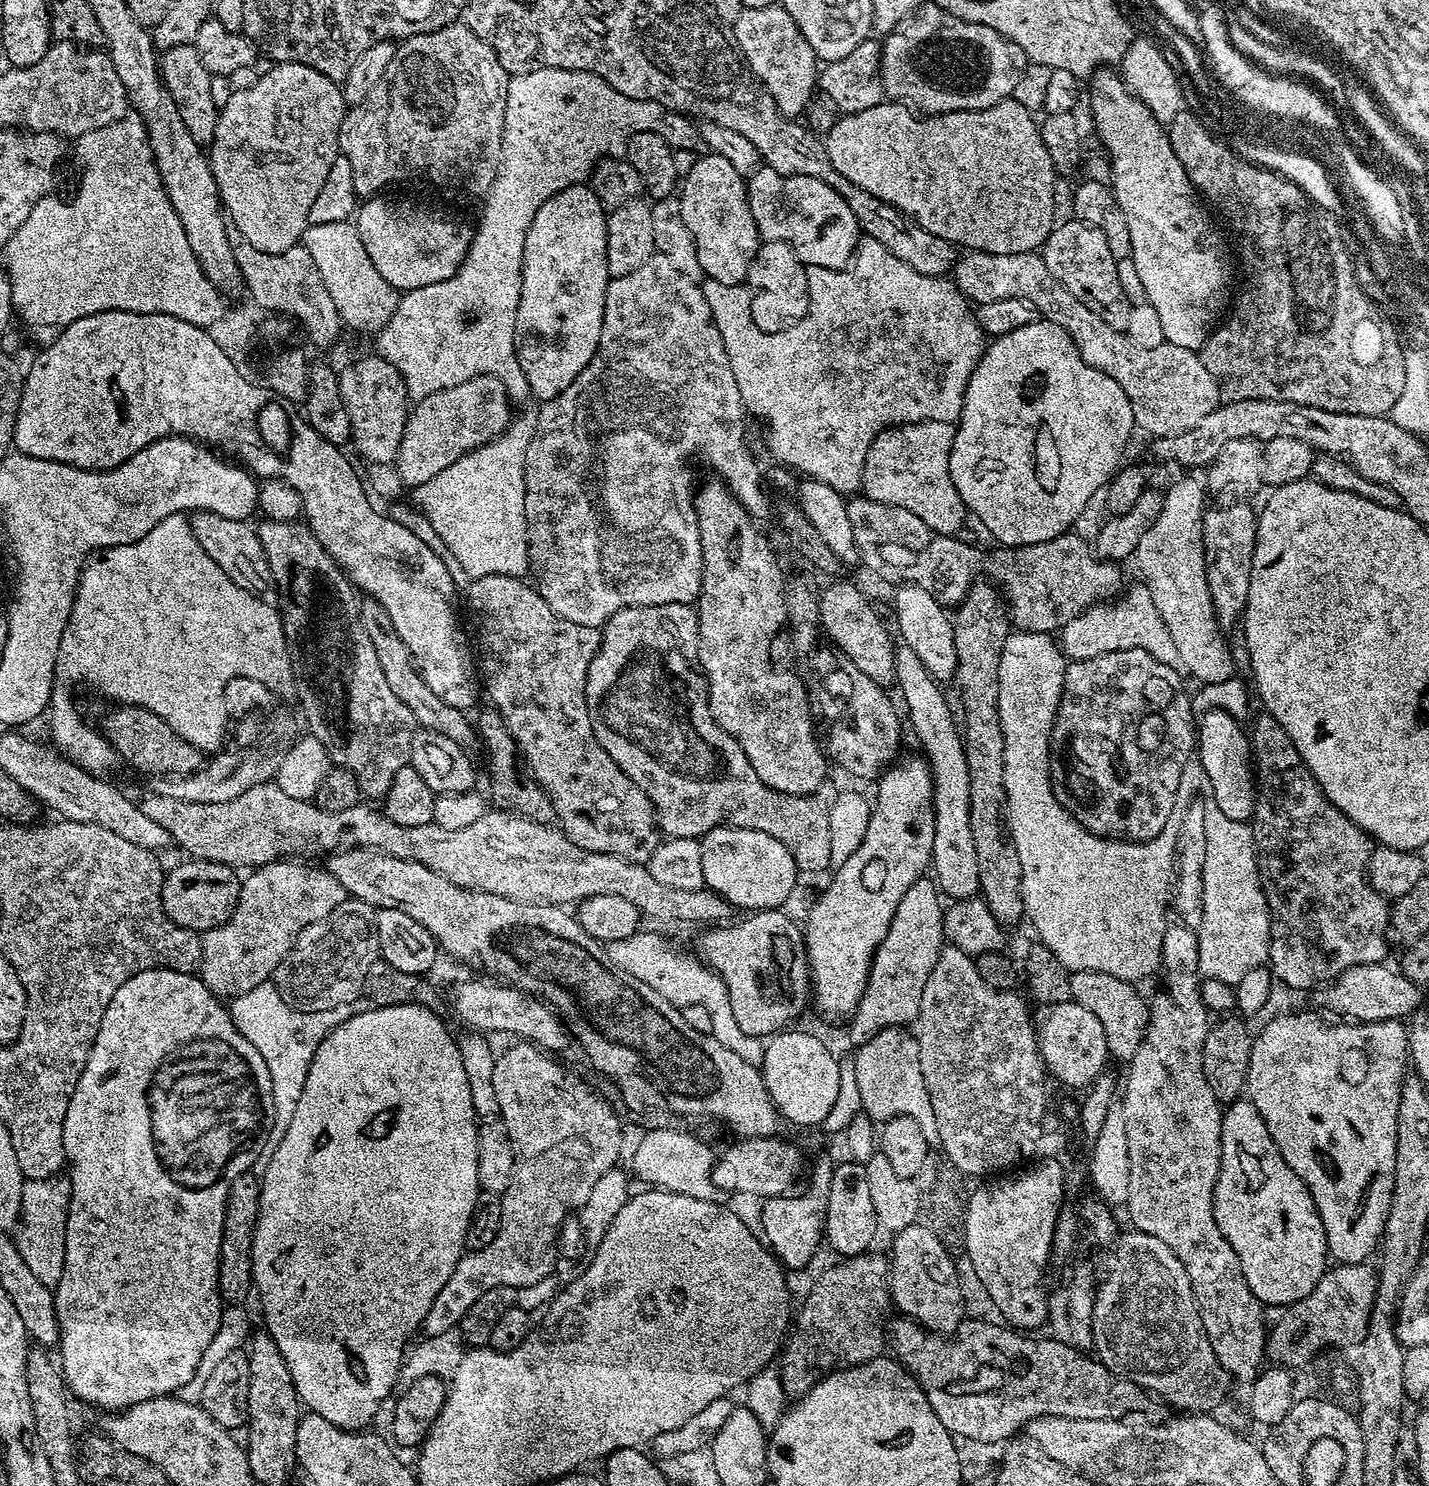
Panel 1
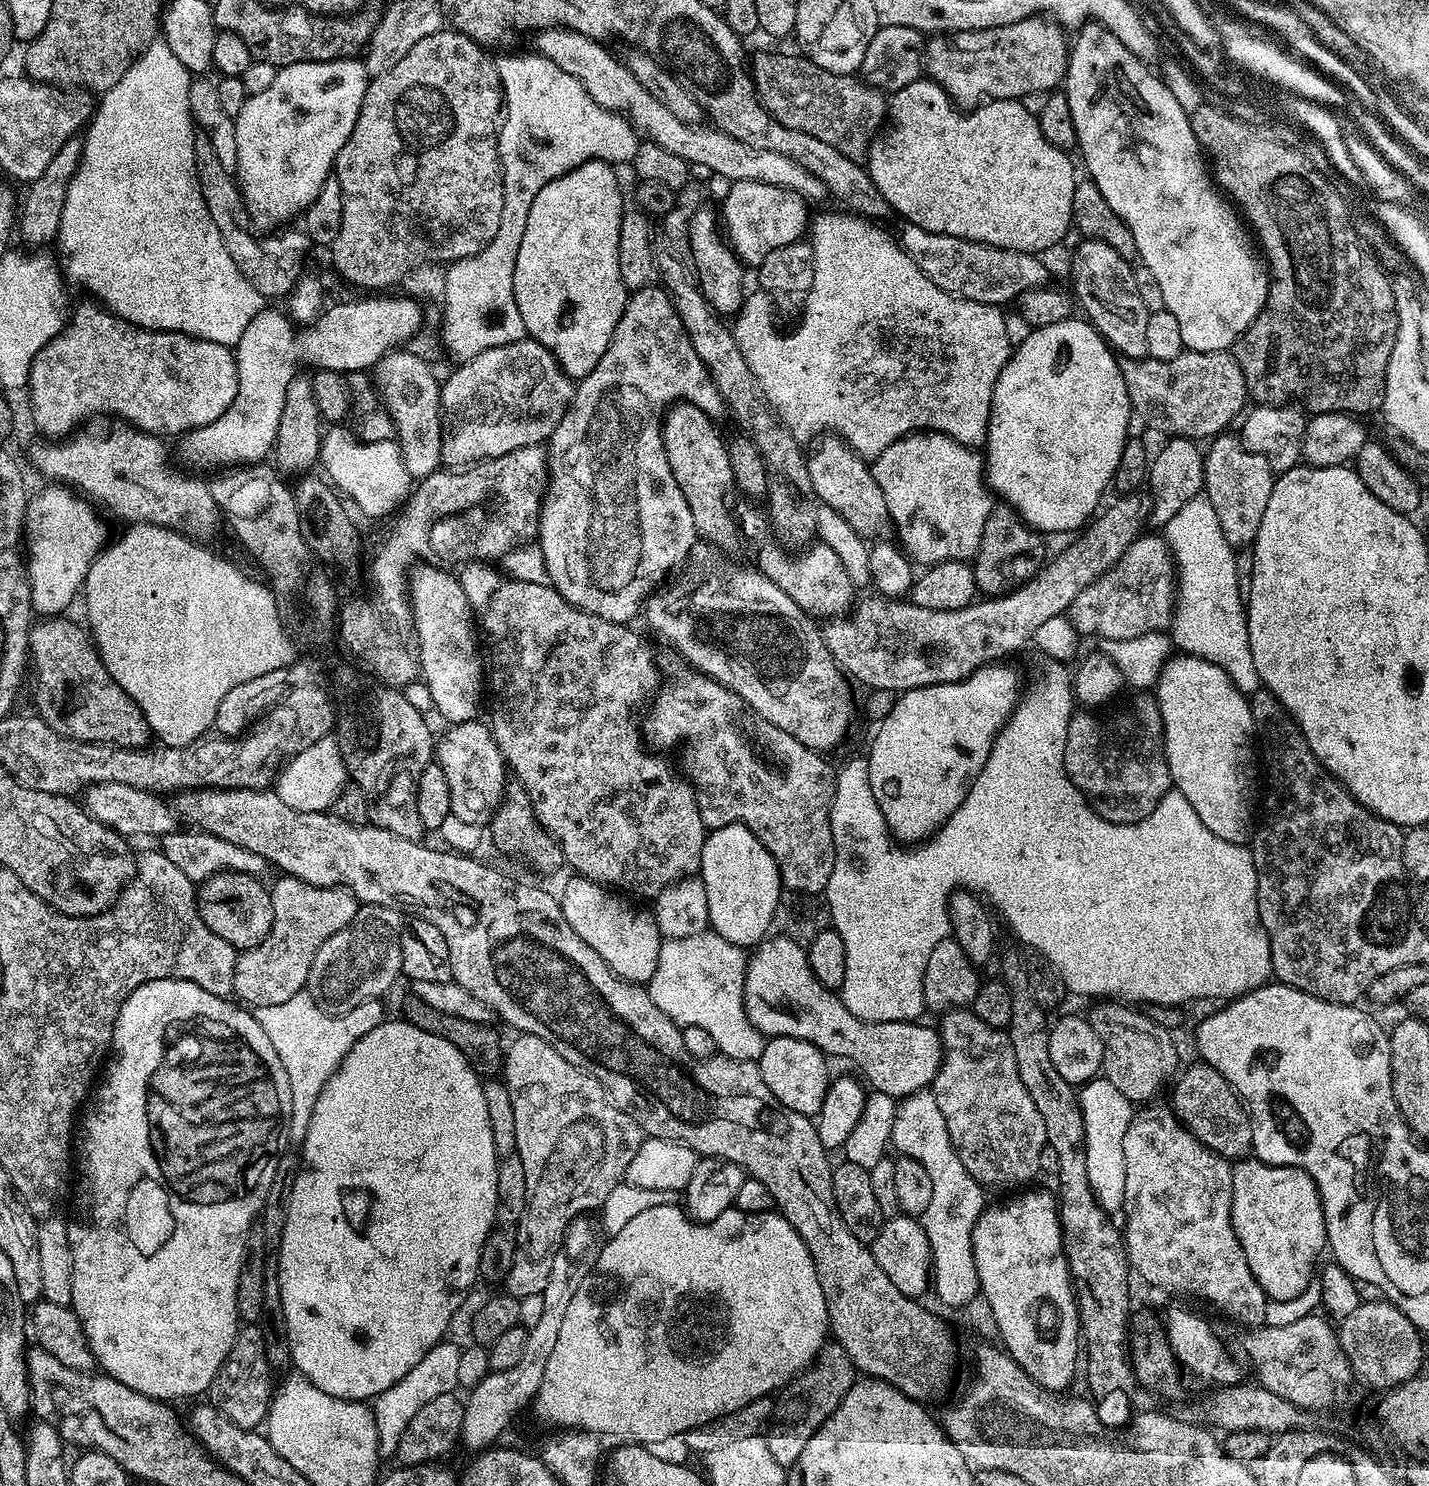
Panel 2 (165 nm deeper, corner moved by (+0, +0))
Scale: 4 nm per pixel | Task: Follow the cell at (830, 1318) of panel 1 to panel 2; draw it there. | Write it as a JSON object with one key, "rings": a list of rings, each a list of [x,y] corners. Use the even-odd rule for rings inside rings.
{"rings":[[[825,1343],[811,1365],[799,1376],[795,1376],[789,1384],[784,1385],[779,1393],[778,1414],[773,1415],[766,1432],[770,1454],[774,1454],[774,1462],[791,1466],[798,1454],[806,1450],[806,1442],[814,1438],[822,1422],[826,1422],[826,1418],[830,1418],[830,1414],[838,1410],[842,1398],[846,1398],[846,1394],[857,1380],[857,1370],[846,1350],[842,1350],[838,1343]]]}

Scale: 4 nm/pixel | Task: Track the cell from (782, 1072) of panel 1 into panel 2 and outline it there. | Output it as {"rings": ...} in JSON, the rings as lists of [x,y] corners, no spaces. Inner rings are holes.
{"rings":[[[773,1036],[765,1043],[758,1063],[762,1070],[762,1082],[770,1086],[770,1094],[774,1094],[774,1098],[783,1108],[789,1108],[809,1118],[819,1115],[830,1083],[829,1057],[805,1040]]]}

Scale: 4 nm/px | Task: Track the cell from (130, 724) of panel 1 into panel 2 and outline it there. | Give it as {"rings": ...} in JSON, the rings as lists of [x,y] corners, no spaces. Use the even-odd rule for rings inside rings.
{"rings":[[[67,615],[49,616],[40,618],[32,625],[31,632],[28,633],[28,647],[31,655],[36,660],[36,708],[35,715],[46,722],[46,726],[50,726],[50,730],[54,730],[60,736],[65,736],[71,740],[81,740],[82,742],[90,742],[91,744],[113,744],[119,748],[147,748],[153,739],[152,728],[146,722],[146,718],[142,714],[140,707],[126,694],[126,690],[122,690],[122,686],[118,686],[118,682],[114,682],[114,678],[110,674],[110,670],[106,670],[106,666],[100,661],[100,653],[96,651],[95,643],[90,639],[89,633],[83,627],[79,628],[72,620],[67,620]]]}

